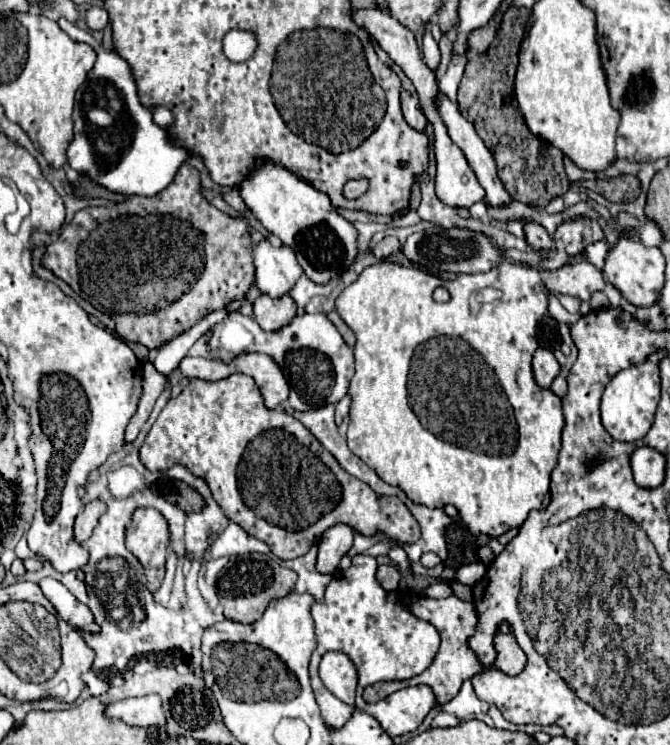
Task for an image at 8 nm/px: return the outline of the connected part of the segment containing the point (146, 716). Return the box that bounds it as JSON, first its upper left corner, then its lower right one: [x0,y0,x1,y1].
[108,694,166,726]

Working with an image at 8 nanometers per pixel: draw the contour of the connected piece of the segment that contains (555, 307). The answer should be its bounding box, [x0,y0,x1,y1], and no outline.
[548,296,580,326]

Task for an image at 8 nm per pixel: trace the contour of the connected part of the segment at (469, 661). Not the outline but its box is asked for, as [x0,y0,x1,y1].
[400,590,482,704]

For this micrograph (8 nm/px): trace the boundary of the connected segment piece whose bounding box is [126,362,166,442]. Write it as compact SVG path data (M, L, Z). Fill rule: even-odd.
M144 362L142 380L144 380L144 392L142 392L138 410L136 410L136 414L132 416L132 420L130 420L130 424L126 428L126 442L134 442L134 438L138 436L140 428L148 420L148 416L150 416L150 412L154 408L154 402L158 400L158 396L162 394L162 388L166 384L166 376L158 374L156 368L152 366L152 362Z

